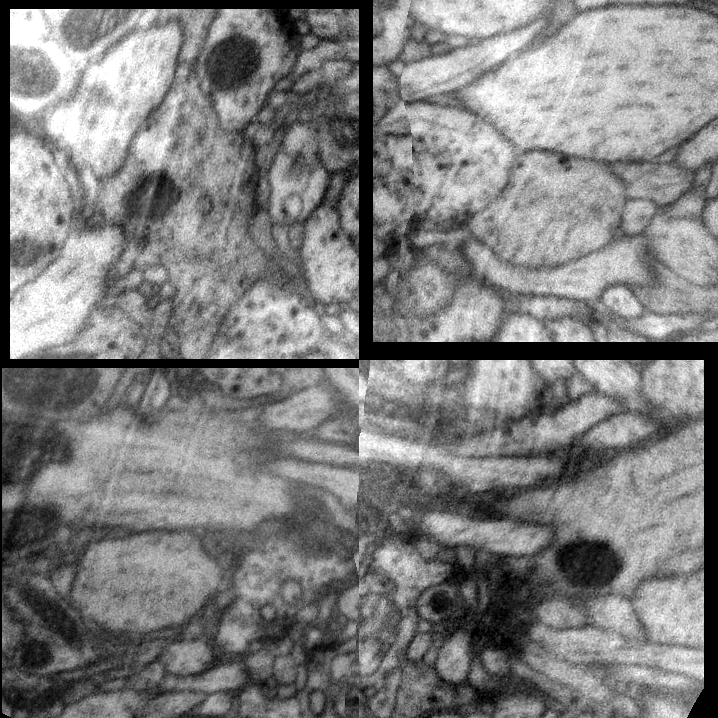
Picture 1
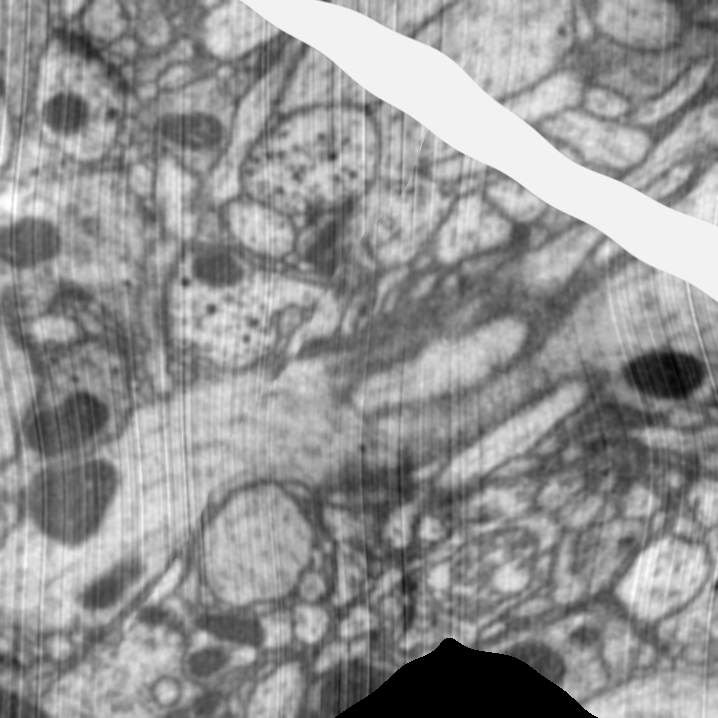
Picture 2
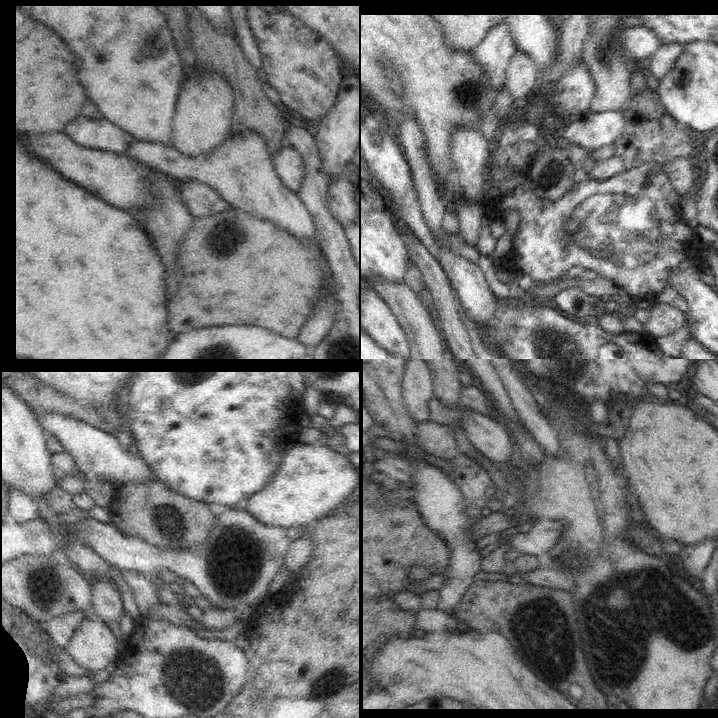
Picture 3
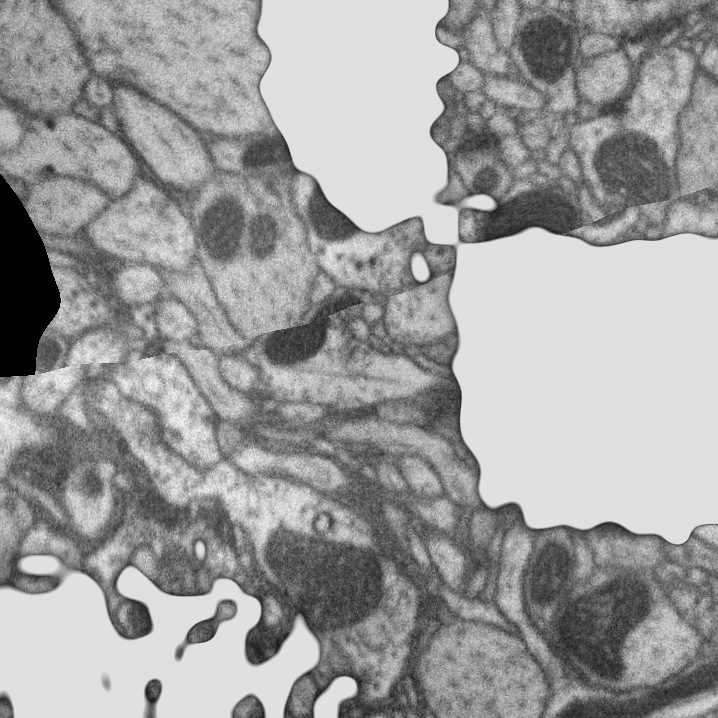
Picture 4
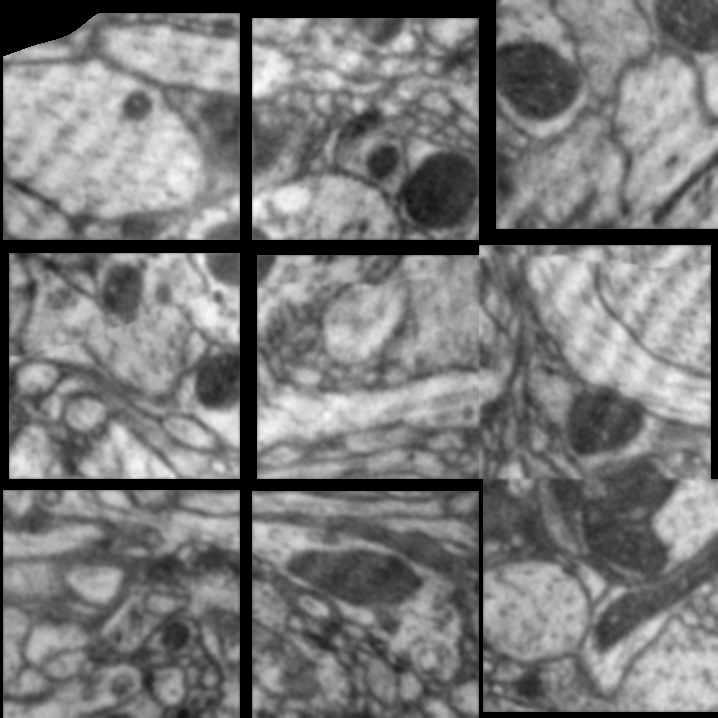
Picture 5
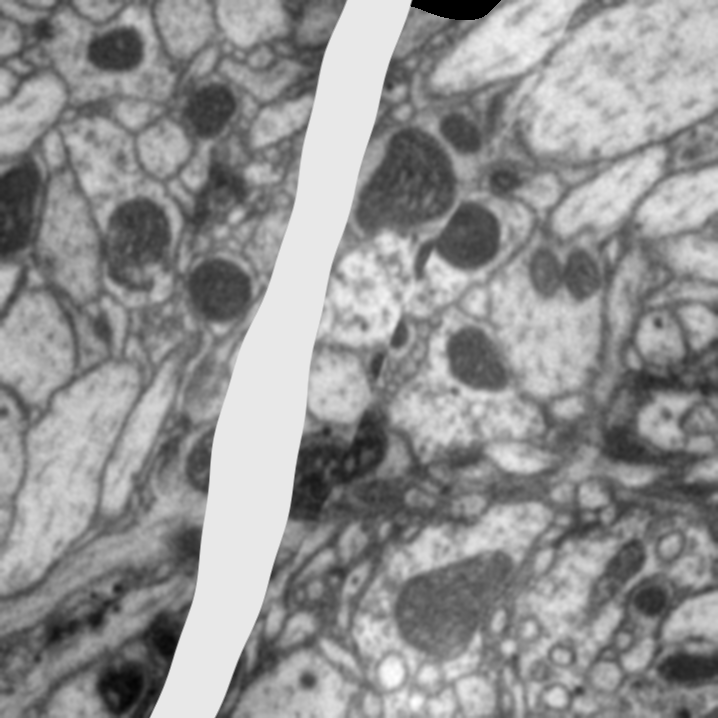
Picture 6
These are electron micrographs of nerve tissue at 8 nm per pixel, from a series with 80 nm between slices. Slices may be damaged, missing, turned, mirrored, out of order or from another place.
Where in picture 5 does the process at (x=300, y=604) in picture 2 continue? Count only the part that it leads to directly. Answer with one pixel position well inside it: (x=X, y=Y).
(x=470, y=698)

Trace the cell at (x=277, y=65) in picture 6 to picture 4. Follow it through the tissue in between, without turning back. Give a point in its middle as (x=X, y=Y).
(x=478, y=35)

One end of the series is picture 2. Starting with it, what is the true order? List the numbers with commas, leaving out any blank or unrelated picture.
2, 1, 3, 5, 4, 6

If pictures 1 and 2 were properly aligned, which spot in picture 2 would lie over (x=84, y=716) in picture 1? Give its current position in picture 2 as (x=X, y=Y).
(x=265, y=700)

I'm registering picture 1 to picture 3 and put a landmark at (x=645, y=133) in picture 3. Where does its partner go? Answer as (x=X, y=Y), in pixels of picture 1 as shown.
(x=424, y=689)

